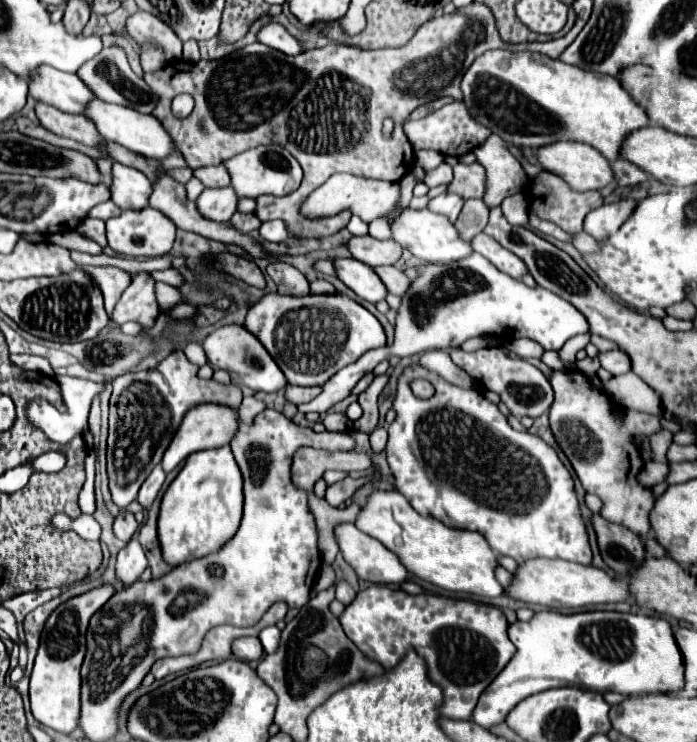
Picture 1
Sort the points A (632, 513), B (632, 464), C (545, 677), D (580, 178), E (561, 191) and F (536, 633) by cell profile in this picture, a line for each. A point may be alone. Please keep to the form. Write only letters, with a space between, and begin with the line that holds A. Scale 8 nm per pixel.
A B
C F
D
E

